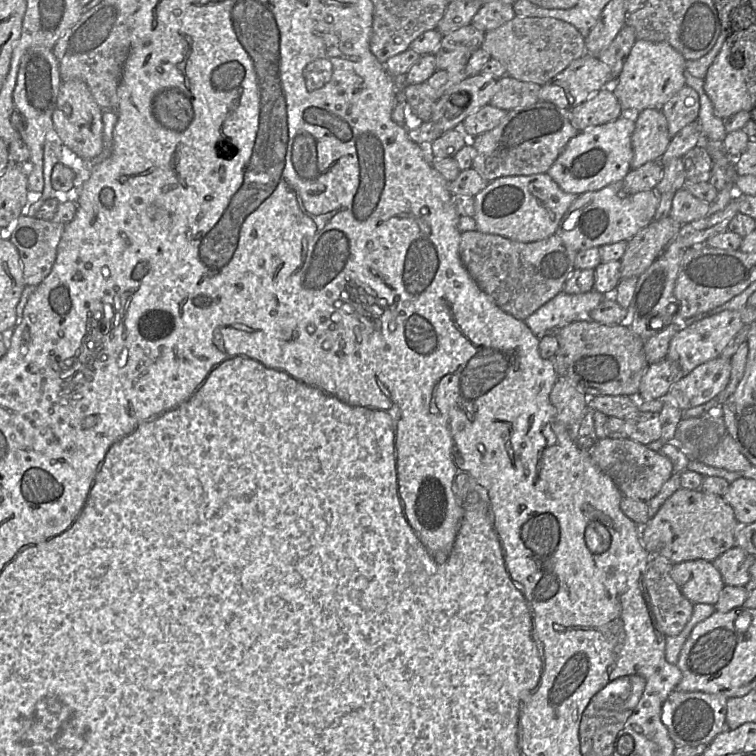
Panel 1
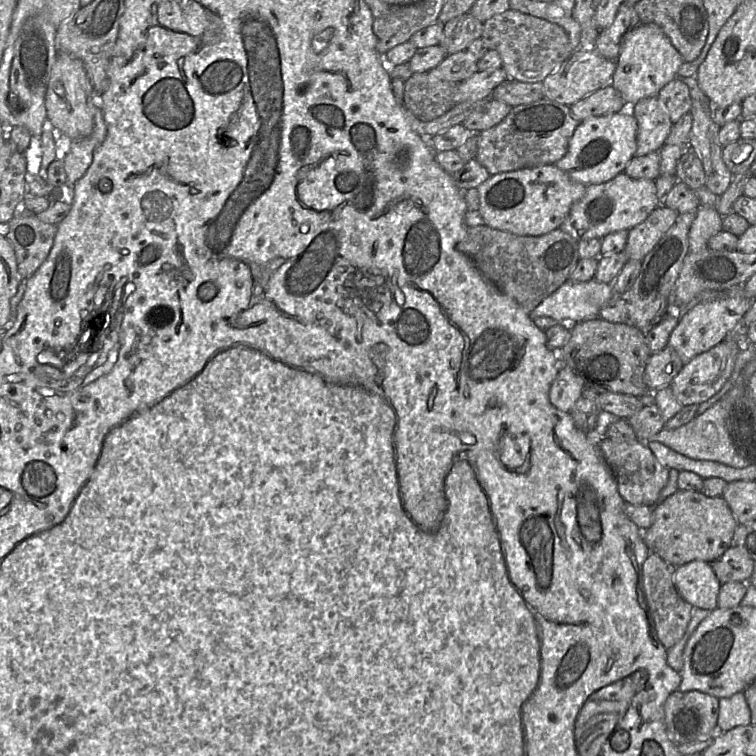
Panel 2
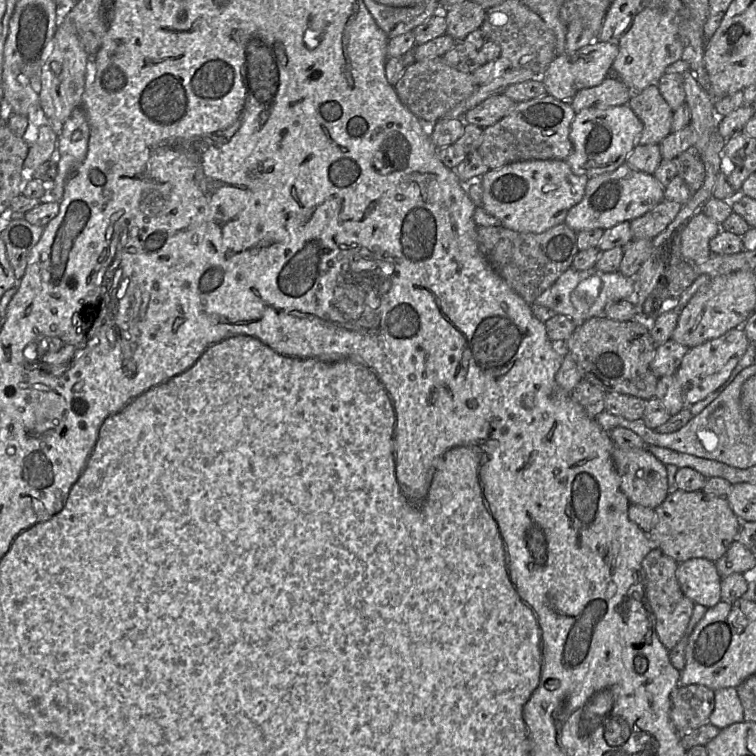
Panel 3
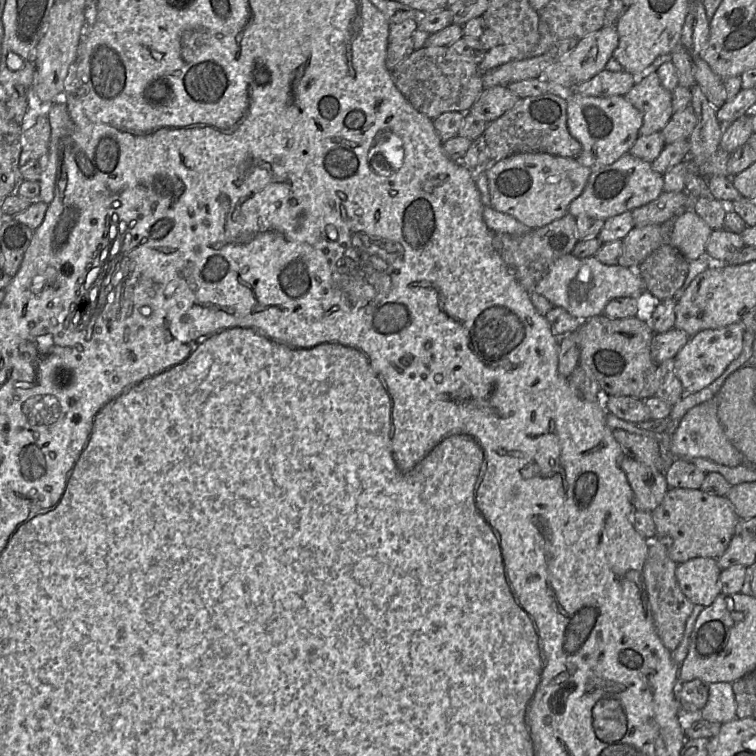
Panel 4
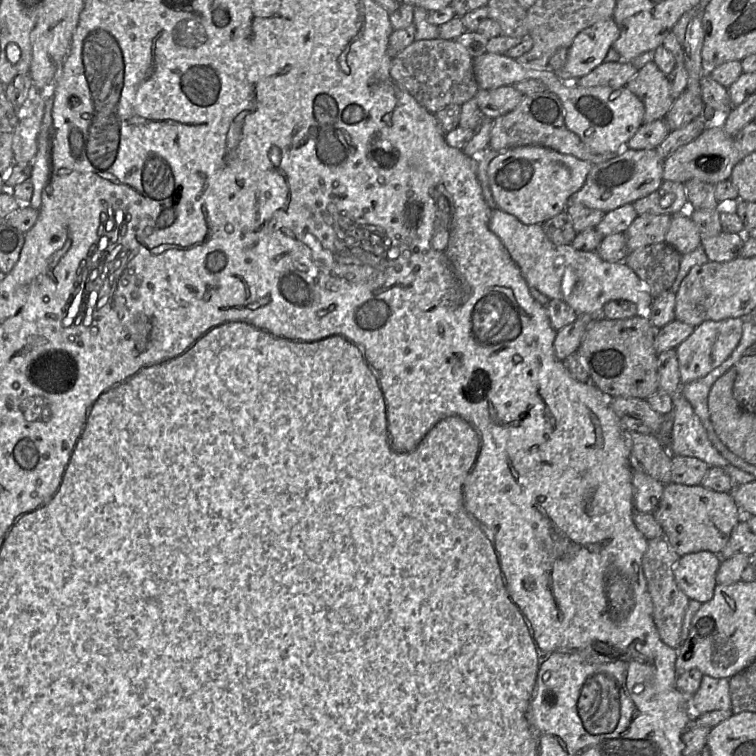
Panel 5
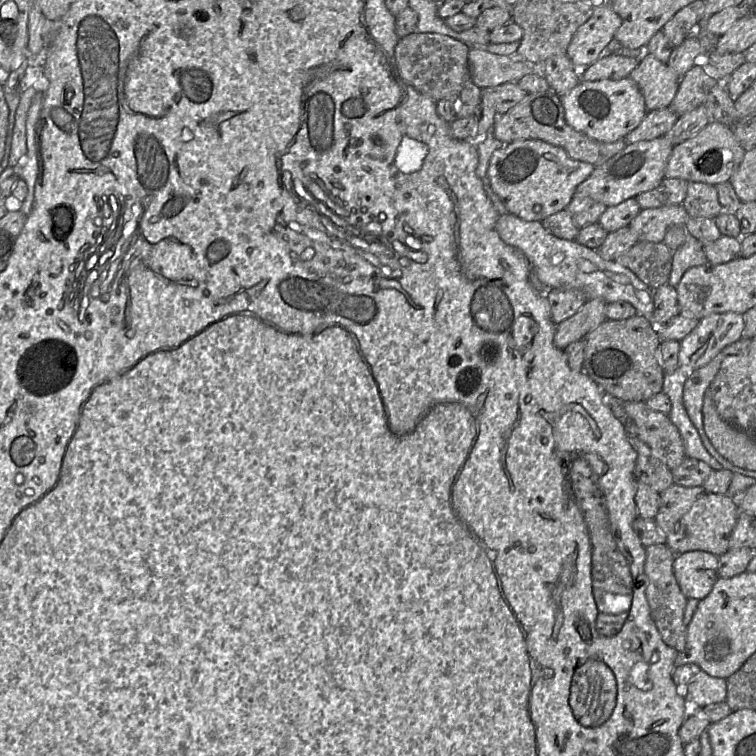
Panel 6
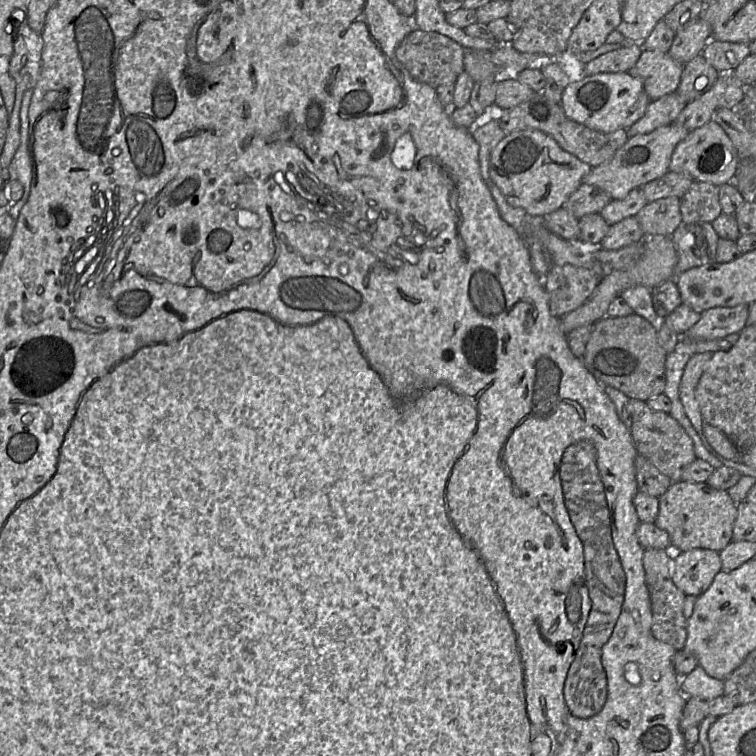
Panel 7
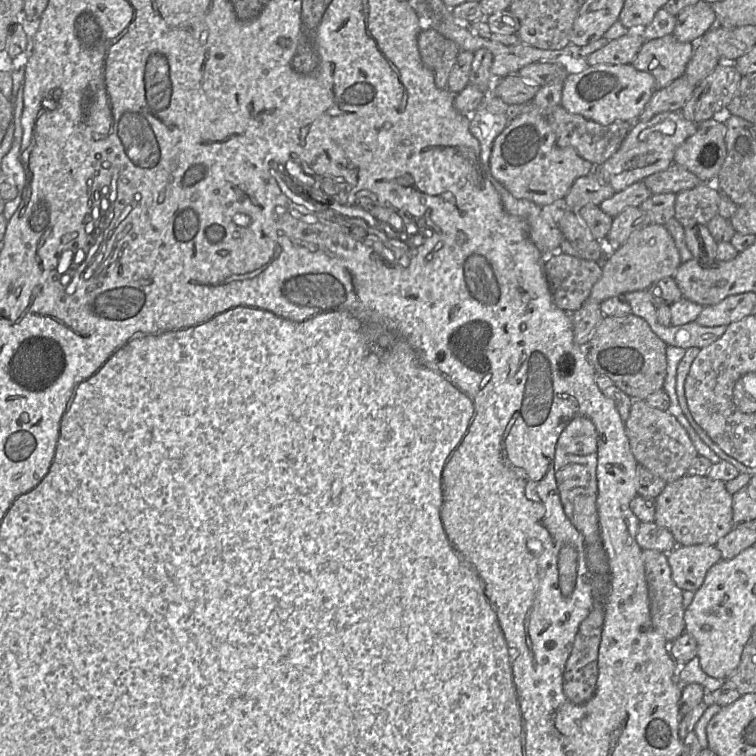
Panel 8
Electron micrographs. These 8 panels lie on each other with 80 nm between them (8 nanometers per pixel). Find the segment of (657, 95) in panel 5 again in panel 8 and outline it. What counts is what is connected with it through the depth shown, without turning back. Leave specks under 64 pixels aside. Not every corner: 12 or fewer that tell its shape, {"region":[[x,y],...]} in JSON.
{"region":[[673,34],[645,41],[632,66],[656,90],[684,75],[693,45]]}

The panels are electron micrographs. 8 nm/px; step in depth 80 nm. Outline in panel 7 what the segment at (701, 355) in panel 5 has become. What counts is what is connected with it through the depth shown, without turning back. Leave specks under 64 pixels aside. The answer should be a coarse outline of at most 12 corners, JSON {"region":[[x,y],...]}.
{"region":[[749,305],[704,311],[685,334],[696,340],[738,334]]}

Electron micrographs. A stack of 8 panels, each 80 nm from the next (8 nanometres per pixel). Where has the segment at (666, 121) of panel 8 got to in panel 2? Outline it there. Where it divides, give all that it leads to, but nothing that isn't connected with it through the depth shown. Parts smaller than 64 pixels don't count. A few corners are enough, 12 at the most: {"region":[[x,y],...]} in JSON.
{"region":[[654,180],[587,185],[558,228],[577,241],[630,230],[658,206]]}

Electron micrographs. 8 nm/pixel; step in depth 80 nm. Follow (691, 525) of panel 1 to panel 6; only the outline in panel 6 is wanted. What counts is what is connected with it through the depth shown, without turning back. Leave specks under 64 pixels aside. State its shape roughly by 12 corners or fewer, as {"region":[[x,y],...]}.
{"region":[[673,484],[656,524],[675,553],[730,549],[729,494]]}

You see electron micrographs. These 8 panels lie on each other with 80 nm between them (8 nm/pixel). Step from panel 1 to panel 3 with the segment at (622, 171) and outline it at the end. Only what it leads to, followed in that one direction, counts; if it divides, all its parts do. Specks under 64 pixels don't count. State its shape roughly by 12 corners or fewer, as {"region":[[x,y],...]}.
{"region":[[627,104],[576,113],[576,175],[612,172],[639,144],[643,123]]}

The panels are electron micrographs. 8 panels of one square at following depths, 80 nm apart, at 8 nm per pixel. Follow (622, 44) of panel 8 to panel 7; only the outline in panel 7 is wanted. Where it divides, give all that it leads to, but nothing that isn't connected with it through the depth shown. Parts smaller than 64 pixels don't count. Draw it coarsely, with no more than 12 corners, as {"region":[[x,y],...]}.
{"region":[[642,44],[607,52],[585,65],[586,76],[629,72]]}

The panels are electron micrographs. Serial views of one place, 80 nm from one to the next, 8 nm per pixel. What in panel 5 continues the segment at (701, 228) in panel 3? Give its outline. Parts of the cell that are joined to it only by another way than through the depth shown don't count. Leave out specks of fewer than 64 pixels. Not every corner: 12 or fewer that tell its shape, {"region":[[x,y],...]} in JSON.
{"region":[[688,210],[674,215],[665,242],[682,255],[702,245]]}

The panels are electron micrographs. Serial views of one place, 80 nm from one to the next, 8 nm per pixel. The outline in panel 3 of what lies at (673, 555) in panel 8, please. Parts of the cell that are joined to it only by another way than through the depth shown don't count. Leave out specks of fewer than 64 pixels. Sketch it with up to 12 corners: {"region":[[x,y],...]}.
{"region":[[714,562],[678,564],[677,581],[694,605],[721,601]]}

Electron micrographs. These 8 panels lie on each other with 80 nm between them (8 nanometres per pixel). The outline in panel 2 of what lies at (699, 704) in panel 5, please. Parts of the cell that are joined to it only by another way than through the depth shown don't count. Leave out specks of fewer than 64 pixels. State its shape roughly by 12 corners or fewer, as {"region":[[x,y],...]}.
{"region":[[743,692],[719,698],[717,730],[751,724]]}

